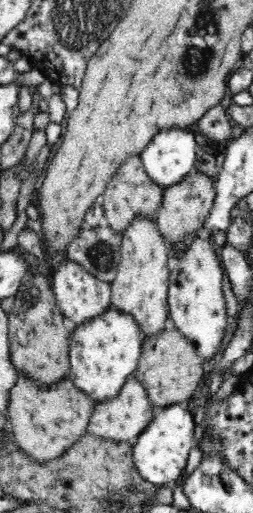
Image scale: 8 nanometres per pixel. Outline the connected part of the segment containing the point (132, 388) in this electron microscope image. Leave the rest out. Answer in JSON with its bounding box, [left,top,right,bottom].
[87,377,156,445]

